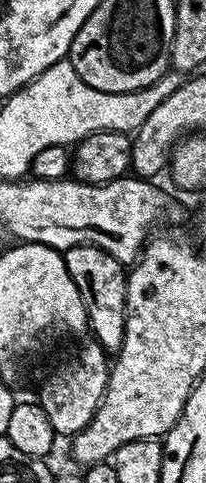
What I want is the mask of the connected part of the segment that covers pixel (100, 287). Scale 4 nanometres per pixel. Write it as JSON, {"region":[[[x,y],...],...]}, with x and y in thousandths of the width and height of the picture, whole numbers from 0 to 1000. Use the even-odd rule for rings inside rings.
{"region":[[[427,505],[350,509],[340,518],[311,520],[311,528],[325,563],[393,607],[447,698],[519,729],[583,725],[607,694],[612,553],[500,513]]]}

